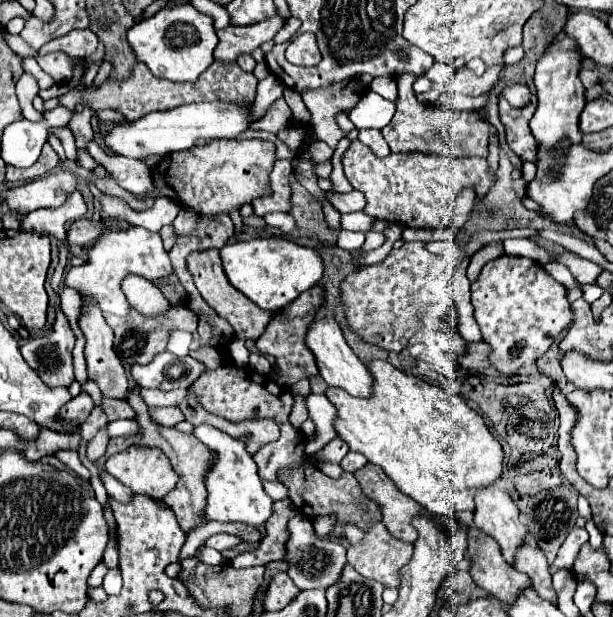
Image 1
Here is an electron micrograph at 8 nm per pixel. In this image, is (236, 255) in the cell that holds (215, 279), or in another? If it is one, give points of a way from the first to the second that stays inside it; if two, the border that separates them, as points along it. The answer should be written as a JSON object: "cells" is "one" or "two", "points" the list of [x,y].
{"cells":"two","points":[[220,251],[224,273],[227,275],[228,281],[237,290],[240,290],[244,297],[252,300],[262,309]]}

